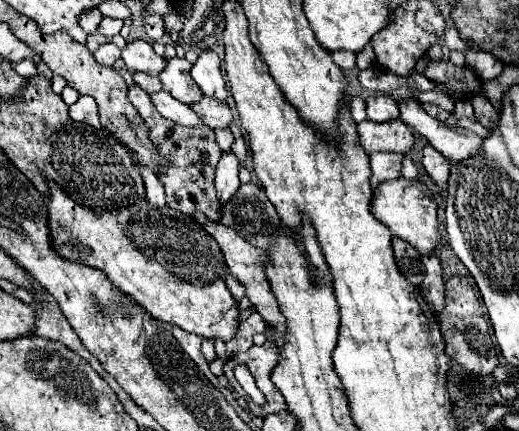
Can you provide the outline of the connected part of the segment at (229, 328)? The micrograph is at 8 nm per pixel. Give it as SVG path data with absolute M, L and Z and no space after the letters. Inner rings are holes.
M49 181L49 191L49 239L53 241L59 257L103 271L115 289L131 297L153 319L161 323L173 323L183 331L189 331L203 339L233 339L239 325L239 309L235 299L227 291L223 277L219 275L219 267L225 267L225 259L217 241L213 241L213 237L209 237L209 233L205 233L205 229L195 219L171 207L155 207L147 199L139 205L131 205L131 209L117 209L117 213L99 213L77 205L67 197L65 191L61 191L61 187L55 187L53 181Z

